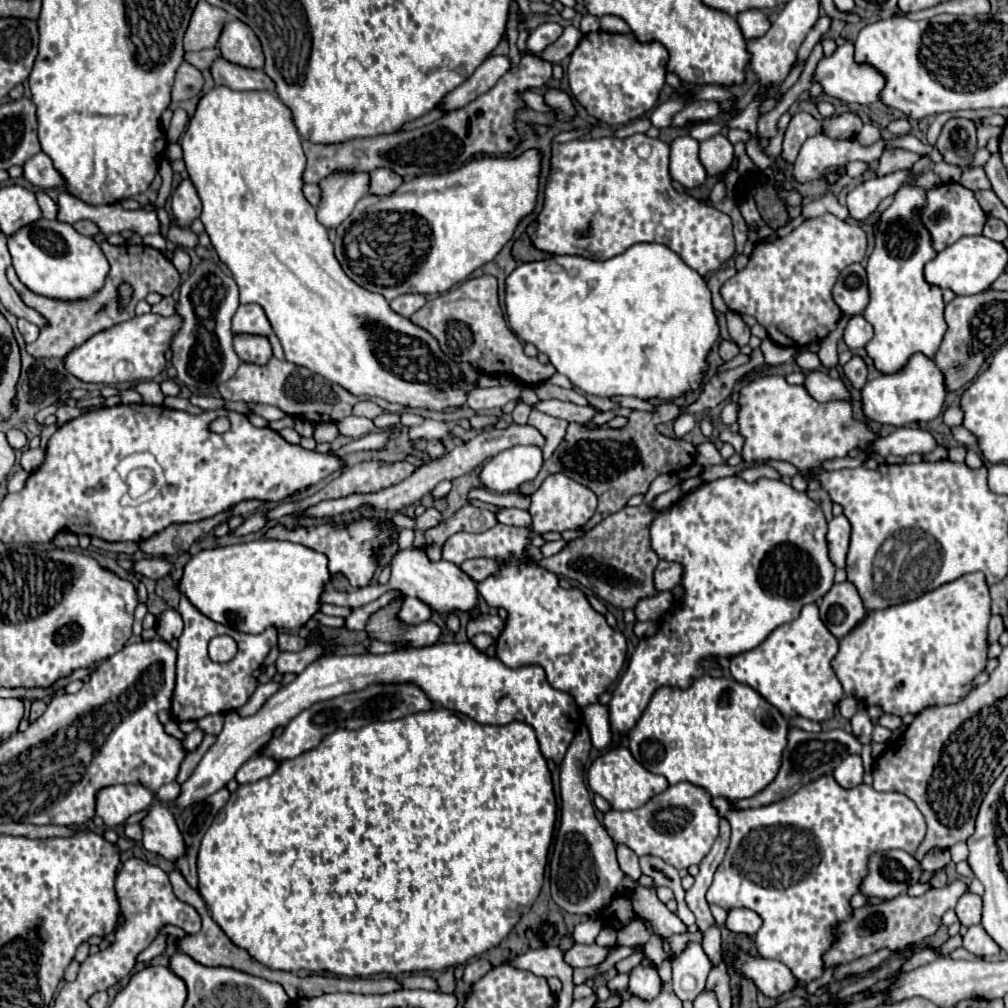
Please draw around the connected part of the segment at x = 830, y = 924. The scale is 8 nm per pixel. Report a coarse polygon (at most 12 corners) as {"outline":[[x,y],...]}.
{"outline":[[833,775],[733,811],[707,903],[757,911],[759,957],[823,975],[907,795]]}

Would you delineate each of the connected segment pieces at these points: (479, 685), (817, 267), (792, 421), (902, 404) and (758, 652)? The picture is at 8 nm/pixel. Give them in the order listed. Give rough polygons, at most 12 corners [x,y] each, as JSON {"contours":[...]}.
{"contours":[[[471,643],[319,657],[223,731],[175,801],[225,787],[303,709],[415,683],[479,723],[523,721],[555,763],[583,725],[539,665]],[[831,213],[759,241],[721,287],[781,347],[839,323],[831,289],[863,261]],[[783,375],[739,391],[743,461],[801,473],[877,441]],[[933,359],[863,387],[867,419],[905,427],[933,421],[947,395]],[[817,605],[733,655],[783,717],[835,717],[839,639]]]}

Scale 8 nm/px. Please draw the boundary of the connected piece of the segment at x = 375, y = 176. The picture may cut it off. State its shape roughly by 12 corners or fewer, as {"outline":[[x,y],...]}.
{"outline":[[387,167],[371,171],[371,193],[389,195],[403,177]]}

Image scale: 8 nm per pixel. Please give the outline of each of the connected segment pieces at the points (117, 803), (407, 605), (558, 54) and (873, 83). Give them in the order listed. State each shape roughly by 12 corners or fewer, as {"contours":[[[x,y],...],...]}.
{"contours":[[[113,785],[97,793],[107,827],[149,809],[153,793],[141,785]],[[405,597],[399,619],[427,621],[433,609],[421,599]],[[567,26],[557,41],[541,53],[559,63],[571,55],[582,38],[578,28]],[[853,43],[819,61],[815,81],[847,103],[875,103],[885,77]]]}

